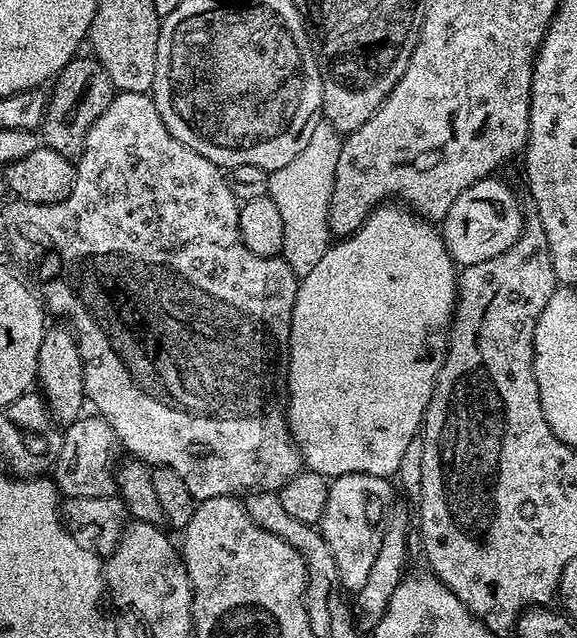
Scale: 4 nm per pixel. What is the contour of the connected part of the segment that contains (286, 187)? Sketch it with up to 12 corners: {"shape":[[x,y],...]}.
{"shape":[[327,120],[268,176],[297,279],[326,256],[342,135]]}

